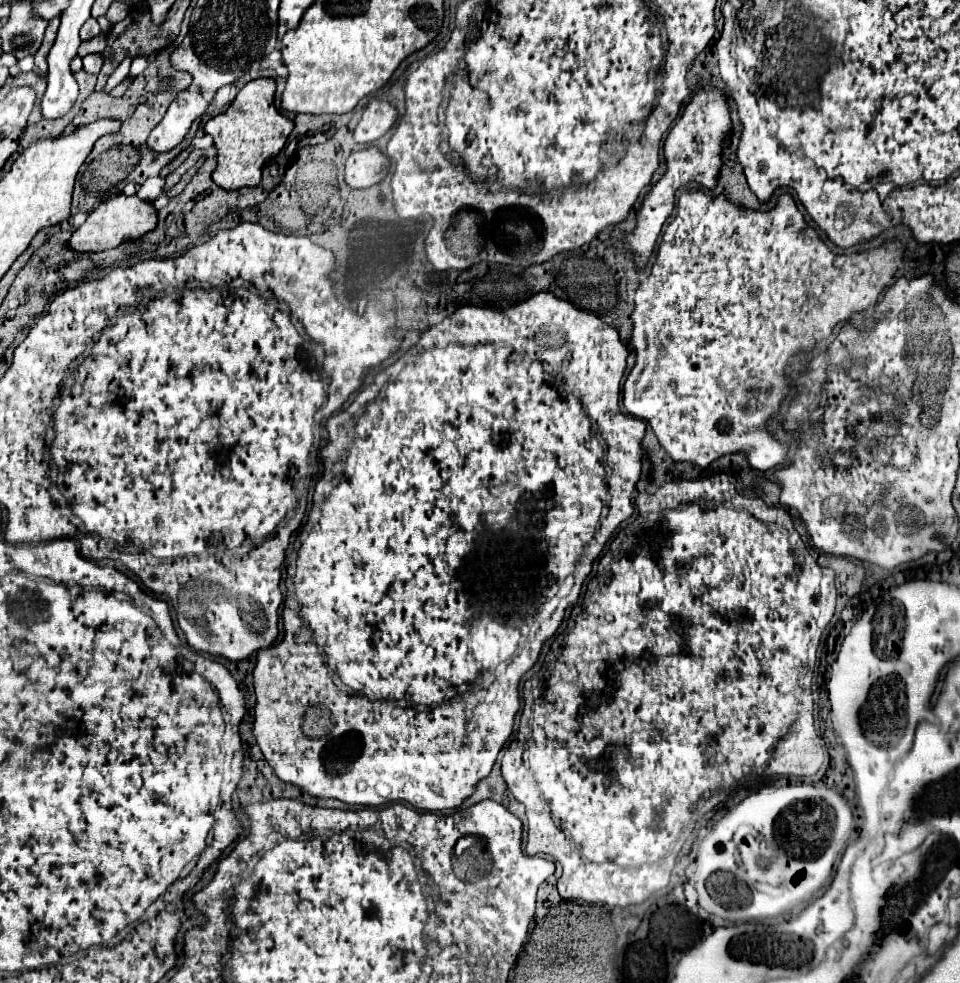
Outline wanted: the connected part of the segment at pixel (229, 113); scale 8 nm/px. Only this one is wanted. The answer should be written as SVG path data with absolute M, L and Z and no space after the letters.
M273 78L251 80L223 114L211 118L205 124L205 132L213 136L215 148L219 150L213 182L225 190L257 186L261 182L265 162L281 152L291 130L293 122L287 116L279 114L279 110L275 108L275 80Z

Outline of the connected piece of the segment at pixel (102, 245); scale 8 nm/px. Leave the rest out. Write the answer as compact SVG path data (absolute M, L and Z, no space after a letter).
M119 194L107 202L101 202L99 208L95 208L83 226L79 226L69 242L69 248L77 252L103 252L109 248L117 248L119 244L127 240L139 240L143 234L151 232L157 224L157 210L149 200L141 200L139 196L125 196Z

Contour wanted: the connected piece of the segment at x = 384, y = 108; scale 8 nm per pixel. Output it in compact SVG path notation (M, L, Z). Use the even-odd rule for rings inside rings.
M373 98L369 102L369 106L365 108L363 118L361 118L361 122L357 124L357 128L353 132L355 142L371 144L373 140L381 138L395 124L397 116L399 116L397 108L391 106L387 100Z

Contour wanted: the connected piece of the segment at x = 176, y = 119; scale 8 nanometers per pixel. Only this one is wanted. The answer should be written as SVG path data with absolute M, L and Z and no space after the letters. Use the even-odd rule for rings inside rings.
M183 90L171 102L165 118L151 130L147 138L147 146L153 152L169 152L187 136L193 120L205 112L209 102L201 92Z

